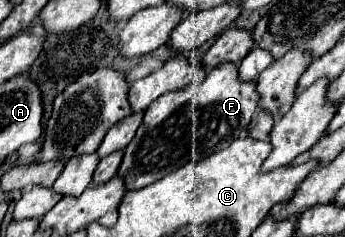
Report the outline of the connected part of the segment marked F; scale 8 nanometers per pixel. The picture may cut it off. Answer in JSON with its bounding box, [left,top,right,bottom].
[117,62,257,190]

